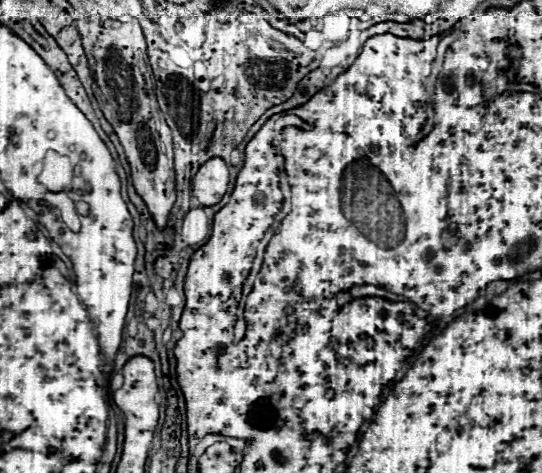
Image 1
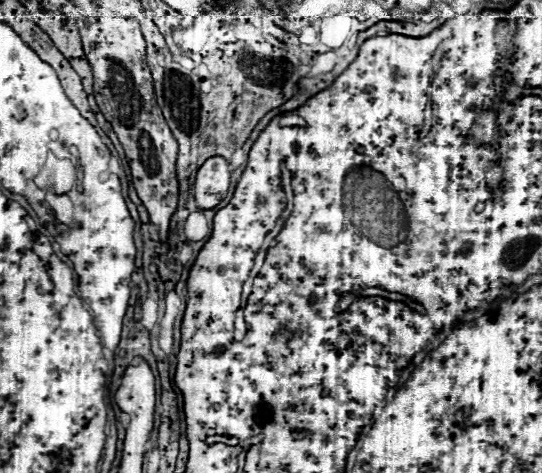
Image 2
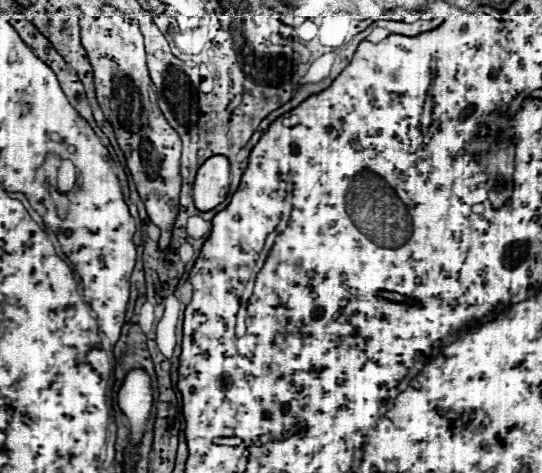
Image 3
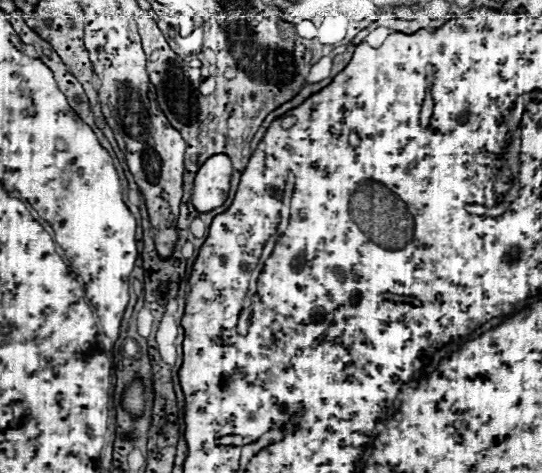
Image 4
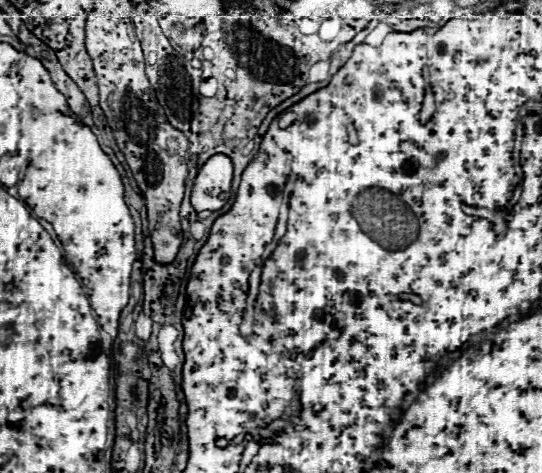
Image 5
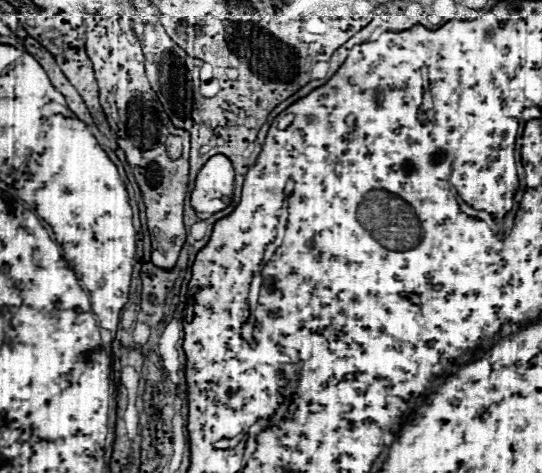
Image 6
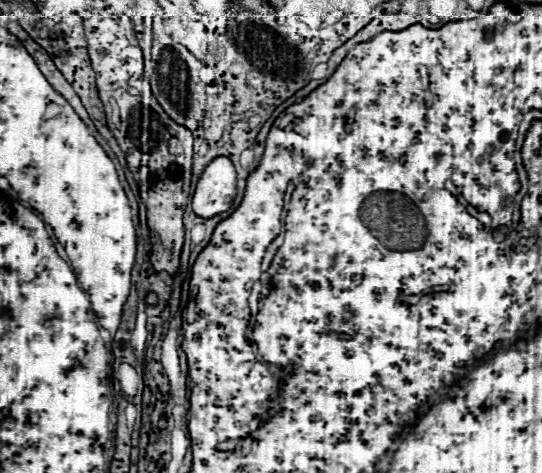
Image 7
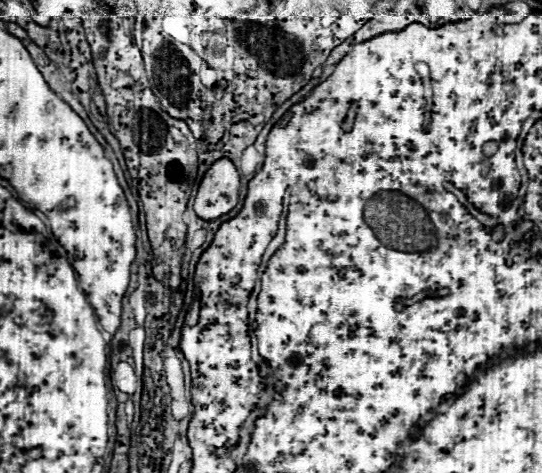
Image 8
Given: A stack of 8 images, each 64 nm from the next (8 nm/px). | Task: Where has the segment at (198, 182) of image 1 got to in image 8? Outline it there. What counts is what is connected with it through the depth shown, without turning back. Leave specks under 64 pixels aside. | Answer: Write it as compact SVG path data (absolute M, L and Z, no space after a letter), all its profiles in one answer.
M226 158L216 160L200 182L198 194L193 202L194 212L202 220L220 218L222 214L228 214L236 206L238 192L240 174L236 166Z

